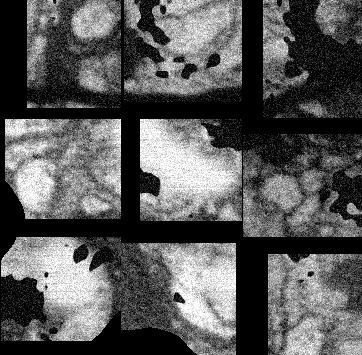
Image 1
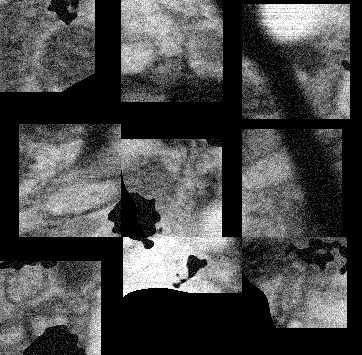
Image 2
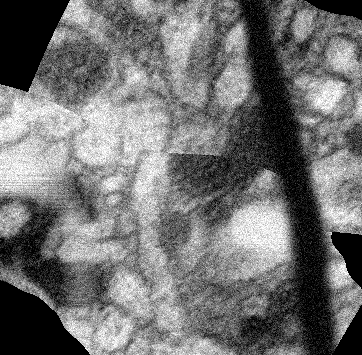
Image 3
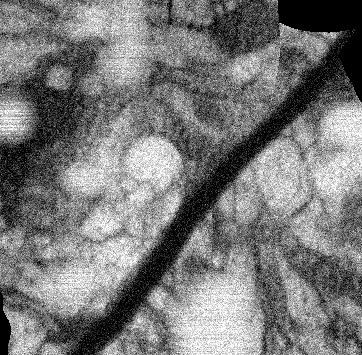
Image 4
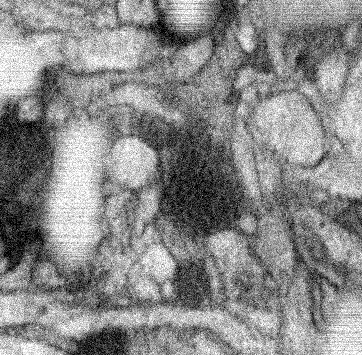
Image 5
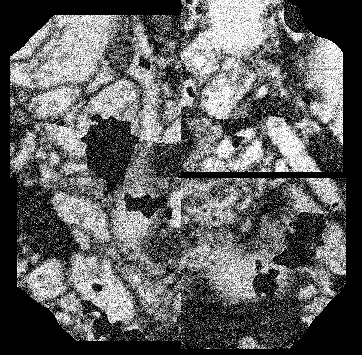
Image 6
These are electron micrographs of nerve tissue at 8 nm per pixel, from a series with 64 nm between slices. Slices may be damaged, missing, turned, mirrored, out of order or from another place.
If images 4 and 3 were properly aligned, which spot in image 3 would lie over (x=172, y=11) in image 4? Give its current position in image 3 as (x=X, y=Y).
(x=133, y=334)

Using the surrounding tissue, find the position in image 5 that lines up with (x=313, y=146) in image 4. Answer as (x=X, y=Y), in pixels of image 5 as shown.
(x=318, y=93)

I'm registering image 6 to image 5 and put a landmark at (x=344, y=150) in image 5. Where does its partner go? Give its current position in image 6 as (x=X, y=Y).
(x=107, y=60)

